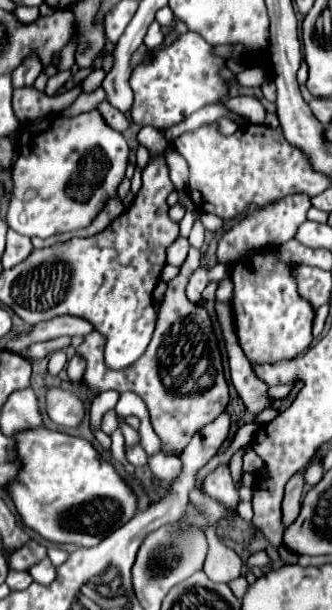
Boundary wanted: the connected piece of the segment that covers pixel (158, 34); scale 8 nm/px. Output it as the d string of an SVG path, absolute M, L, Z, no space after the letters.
M154 20L149 26L143 42L149 50L152 50L160 46L163 39L164 34L161 32L161 26Z

